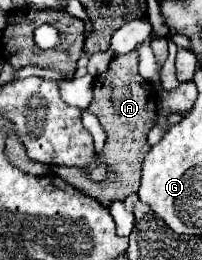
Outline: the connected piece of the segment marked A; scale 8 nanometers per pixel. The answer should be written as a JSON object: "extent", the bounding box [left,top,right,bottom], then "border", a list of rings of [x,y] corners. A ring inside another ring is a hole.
{"extent":[52,53,158,205],"border":[[[136,53],[116,55],[110,61],[108,71],[100,75],[94,83],[94,99],[88,111],[100,119],[100,125],[106,131],[104,153],[96,155],[96,161],[108,167],[106,179],[96,183],[88,177],[86,169],[64,167],[64,165],[52,165],[52,173],[62,177],[82,193],[88,193],[90,197],[98,199],[102,205],[110,205],[110,201],[124,201],[128,195],[136,193],[140,187],[142,159],[150,151],[150,145],[146,143],[146,135],[156,125],[156,115],[158,115],[154,87],[138,73]]]}

